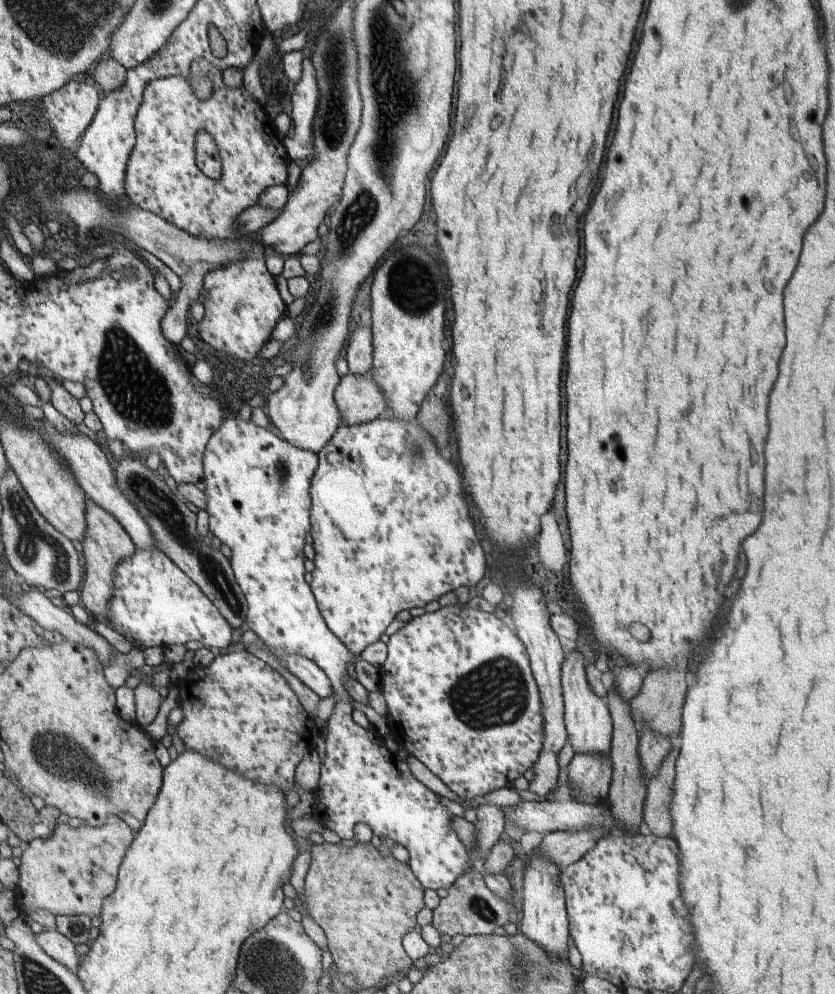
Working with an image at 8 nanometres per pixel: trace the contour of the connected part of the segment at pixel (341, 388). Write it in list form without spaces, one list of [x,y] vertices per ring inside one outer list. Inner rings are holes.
[[[371,372],[352,374],[340,378],[334,394],[342,420],[348,425],[372,422],[385,416],[388,404],[384,392],[376,384]]]

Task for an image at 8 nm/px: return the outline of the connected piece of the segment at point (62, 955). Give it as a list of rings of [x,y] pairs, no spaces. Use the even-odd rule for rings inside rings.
[[[44,930],[40,934],[35,934],[36,941],[39,942],[40,948],[44,950],[53,960],[59,964],[66,965],[68,969],[77,970],[80,968],[82,956],[76,953],[76,944],[60,934],[57,930]]]

